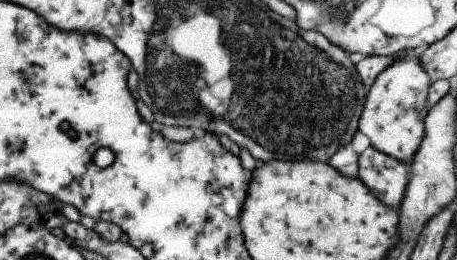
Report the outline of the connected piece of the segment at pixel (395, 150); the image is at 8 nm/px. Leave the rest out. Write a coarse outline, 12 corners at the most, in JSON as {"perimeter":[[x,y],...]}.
{"perimeter":[[418,58],[368,88],[358,131],[378,153],[411,163],[431,83]]}

